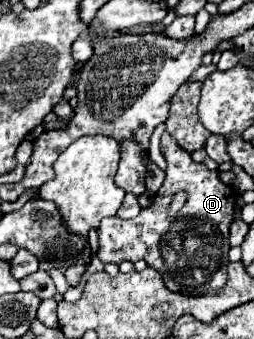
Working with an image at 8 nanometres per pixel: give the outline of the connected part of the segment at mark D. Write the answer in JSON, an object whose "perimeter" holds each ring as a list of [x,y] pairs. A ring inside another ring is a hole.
{"perimeter":[[[167,132],[161,136],[161,152],[167,160],[167,170],[165,170],[167,176],[165,176],[165,182],[159,188],[159,192],[153,196],[153,204],[143,208],[141,214],[131,220],[121,220],[119,216],[103,218],[103,222],[99,226],[99,252],[97,252],[97,256],[105,264],[107,262],[119,264],[121,260],[131,260],[131,262],[145,260],[151,268],[155,268],[163,276],[165,286],[177,294],[187,294],[187,296],[215,294],[215,292],[223,290],[223,286],[227,282],[229,224],[233,222],[233,216],[235,216],[237,192],[219,180],[219,172],[213,172],[207,166],[195,162],[191,158],[191,154],[185,152],[173,138],[167,138]],[[177,192],[185,192],[187,202],[179,210],[179,214],[171,218],[167,212],[169,212],[169,204]]]}

